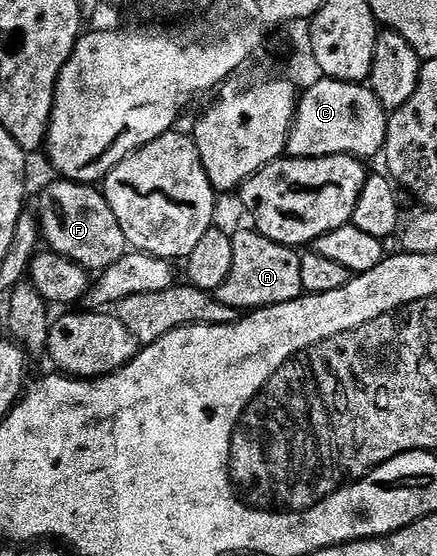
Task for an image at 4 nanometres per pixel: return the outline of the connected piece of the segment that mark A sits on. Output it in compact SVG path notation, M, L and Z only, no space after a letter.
M258 232L235 235L231 238L231 243L231 274L225 280L225 284L221 284L221 288L214 291L215 299L221 304L240 312L254 312L267 306L292 302L294 298L303 294L300 255L292 247L271 242Z

